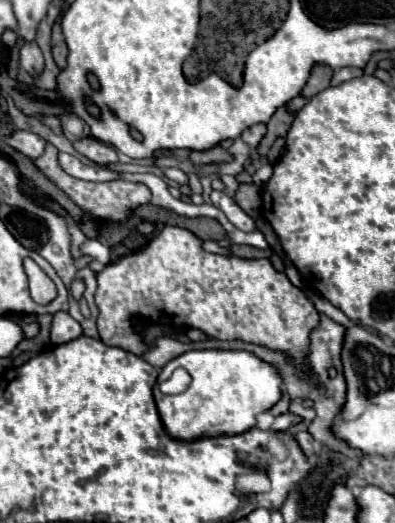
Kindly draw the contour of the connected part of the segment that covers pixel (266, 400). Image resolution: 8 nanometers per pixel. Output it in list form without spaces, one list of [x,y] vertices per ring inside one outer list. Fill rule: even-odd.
[[[191,350],[177,356],[161,370],[153,396],[165,432],[175,440],[193,442],[211,436],[235,436],[253,428],[255,416],[269,410],[281,398],[281,376],[271,364],[265,364],[251,352]],[[177,368],[185,368],[191,374],[191,384],[181,394],[161,394],[159,384]]]

